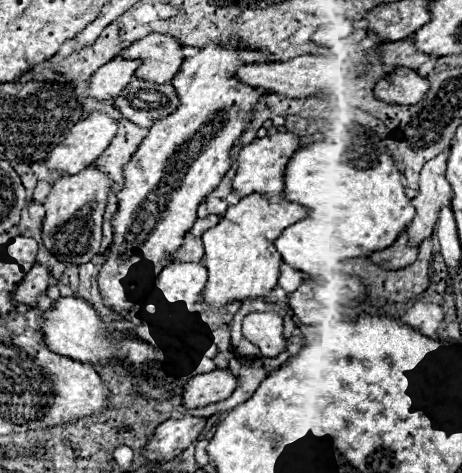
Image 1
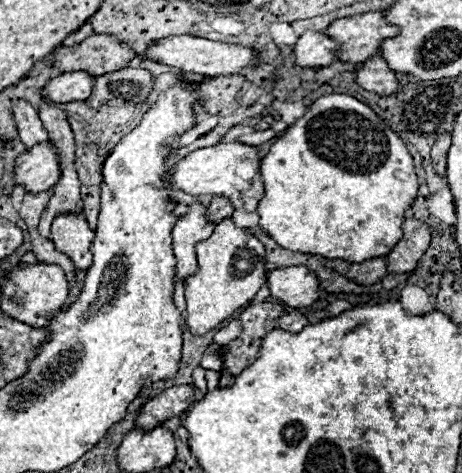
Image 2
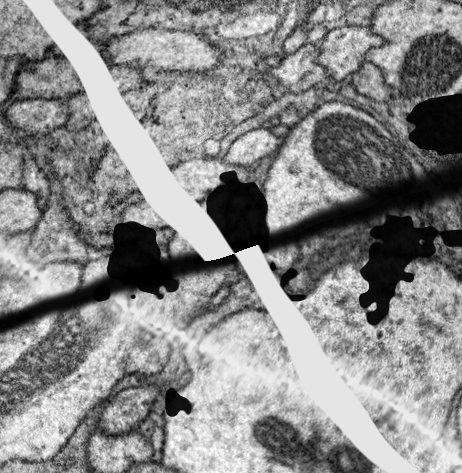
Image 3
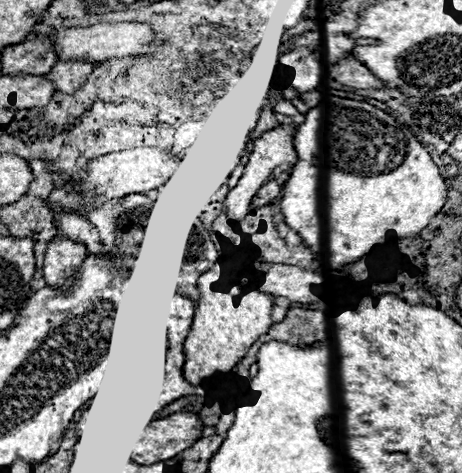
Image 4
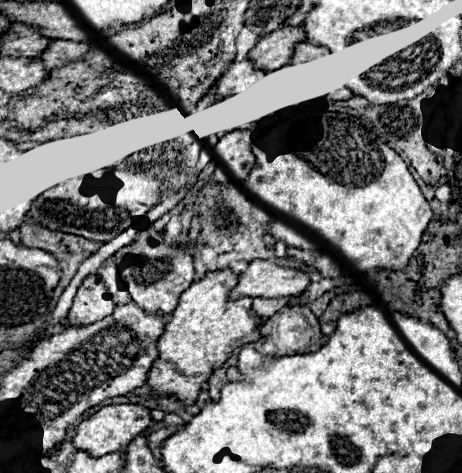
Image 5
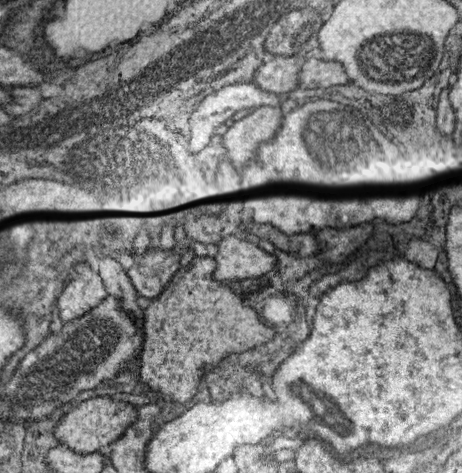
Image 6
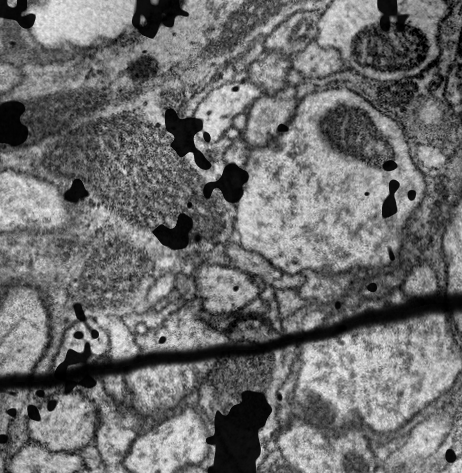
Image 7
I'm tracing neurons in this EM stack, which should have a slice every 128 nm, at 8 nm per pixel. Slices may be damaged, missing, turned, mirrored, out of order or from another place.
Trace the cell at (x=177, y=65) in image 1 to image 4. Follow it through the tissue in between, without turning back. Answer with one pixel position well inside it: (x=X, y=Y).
(x=35, y=57)

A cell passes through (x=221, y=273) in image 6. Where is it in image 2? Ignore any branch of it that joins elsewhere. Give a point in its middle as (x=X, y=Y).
(x=297, y=287)

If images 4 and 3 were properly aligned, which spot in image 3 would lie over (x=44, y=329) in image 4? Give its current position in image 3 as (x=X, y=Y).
(x=46, y=329)

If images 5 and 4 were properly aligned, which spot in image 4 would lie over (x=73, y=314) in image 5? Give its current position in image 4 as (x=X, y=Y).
(x=45, y=296)

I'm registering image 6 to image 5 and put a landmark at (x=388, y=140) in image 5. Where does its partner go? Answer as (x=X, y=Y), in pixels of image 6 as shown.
(x=394, y=142)

